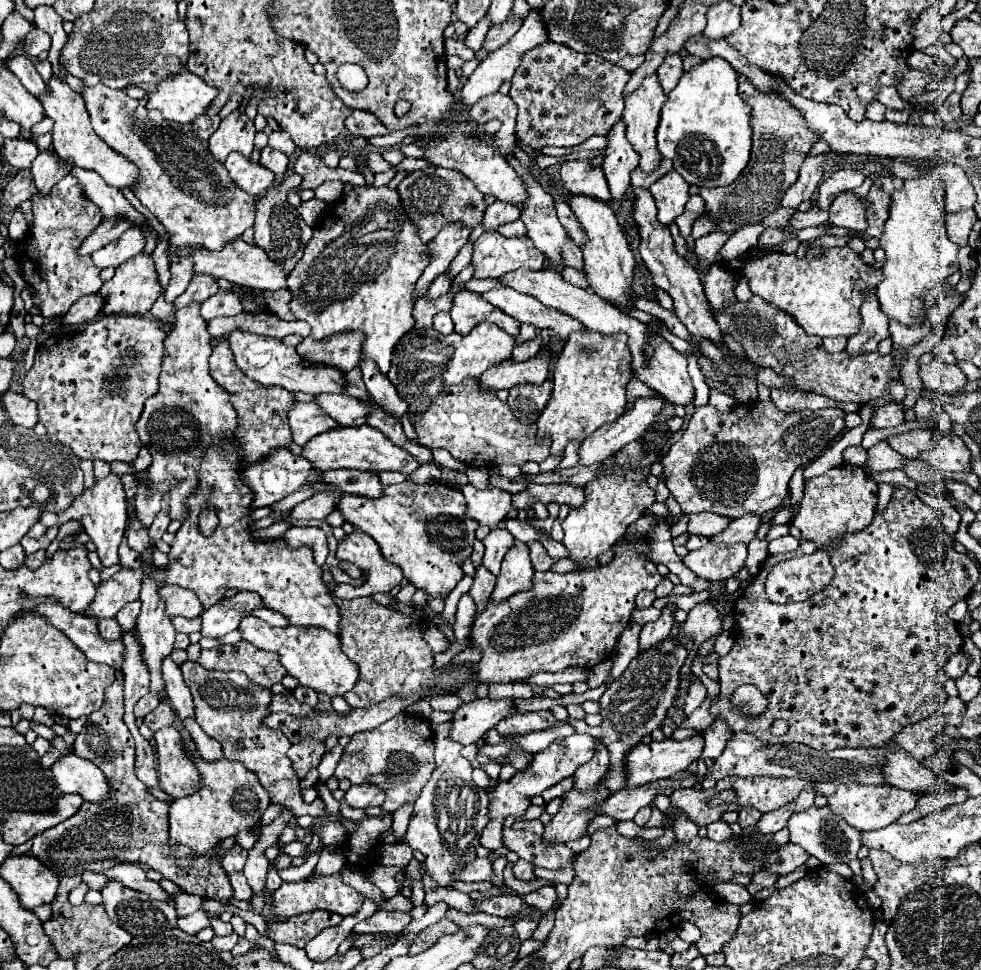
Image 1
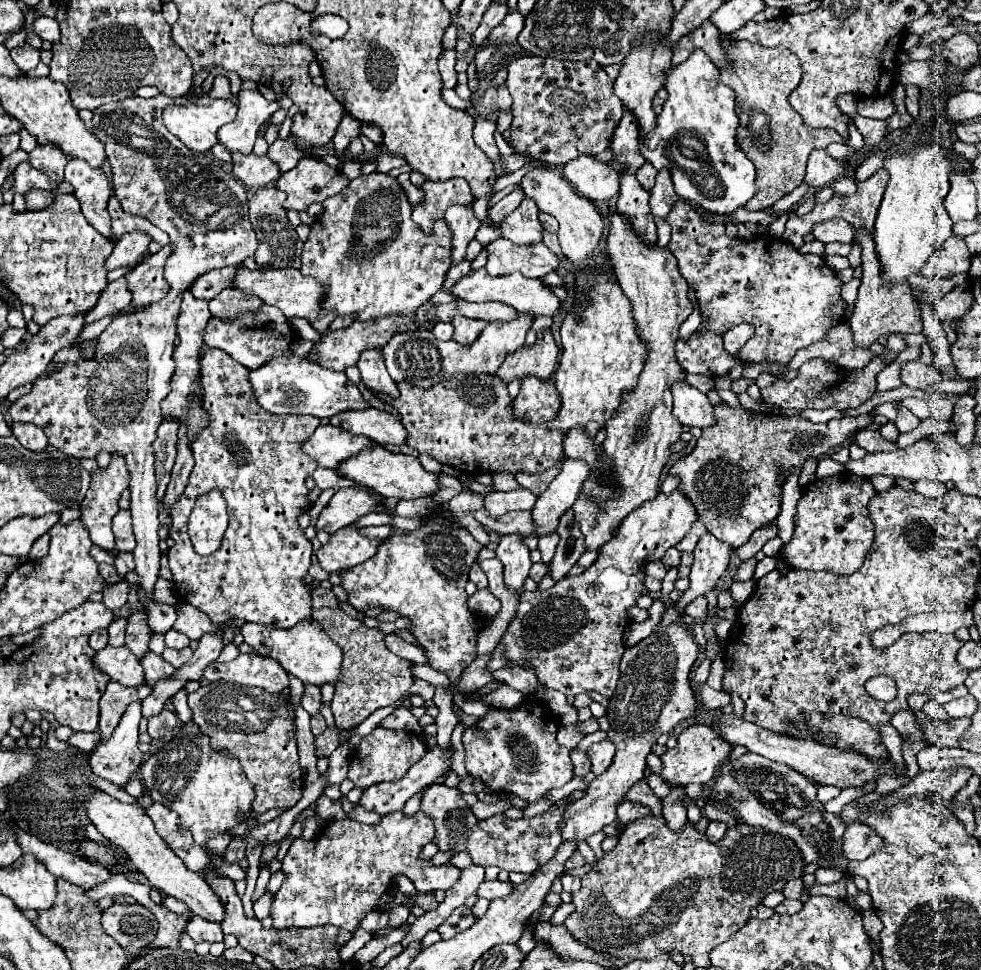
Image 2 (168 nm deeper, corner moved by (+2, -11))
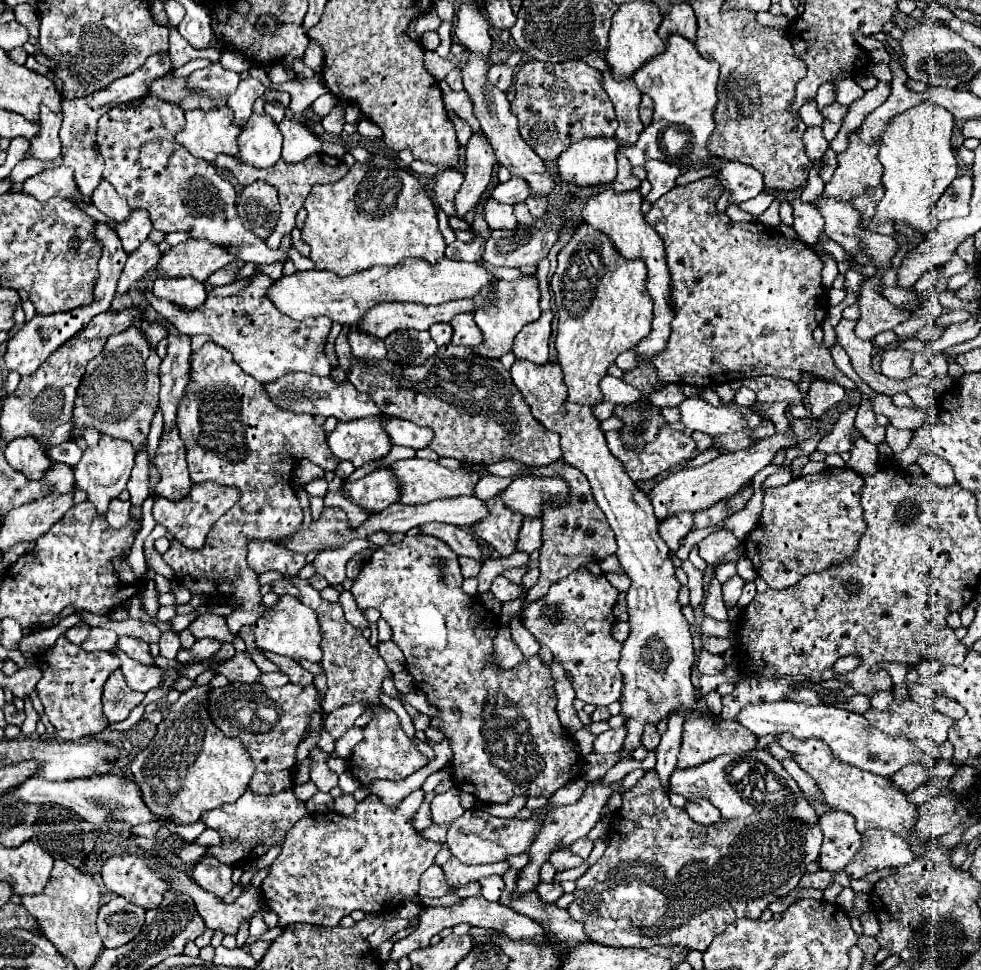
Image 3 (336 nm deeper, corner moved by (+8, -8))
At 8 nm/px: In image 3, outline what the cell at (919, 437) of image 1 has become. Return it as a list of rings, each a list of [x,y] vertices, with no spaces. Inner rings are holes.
[[[850,406],[844,414],[840,414],[838,422],[834,424],[832,434],[828,434],[824,440],[818,442],[818,452],[824,454],[842,454],[850,452],[852,448],[852,428],[854,428],[854,416],[858,412],[858,406]]]

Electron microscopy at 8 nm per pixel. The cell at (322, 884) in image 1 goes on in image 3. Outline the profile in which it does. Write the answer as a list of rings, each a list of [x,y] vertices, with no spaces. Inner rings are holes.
[[[416,790],[404,798],[398,808],[388,808],[376,794],[372,794],[358,802],[352,816],[342,816],[336,812],[308,814],[298,824],[294,824],[260,886],[266,904],[280,916],[280,926],[298,922],[336,926],[340,918],[348,916],[352,910],[382,914],[394,910],[402,900],[414,898],[418,894],[418,880],[422,872],[432,866],[434,856],[442,848],[436,842],[424,840],[420,832],[412,828],[412,816],[416,814],[422,800],[424,792]]]

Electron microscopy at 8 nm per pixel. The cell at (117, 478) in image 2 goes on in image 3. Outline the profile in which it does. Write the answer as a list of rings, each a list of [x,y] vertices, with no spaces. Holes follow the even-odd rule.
[[[102,434],[98,446],[94,446],[94,448],[88,446],[84,450],[82,460],[76,464],[76,470],[74,470],[76,486],[88,492],[88,500],[96,504],[100,514],[104,514],[108,510],[110,498],[118,498],[118,494],[126,488],[132,466],[134,466],[134,454],[136,454],[136,450],[132,450],[132,444],[128,444],[126,440]]]

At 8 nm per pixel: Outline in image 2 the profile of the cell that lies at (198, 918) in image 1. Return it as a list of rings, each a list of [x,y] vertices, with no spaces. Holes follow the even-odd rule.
[[[193,917],[188,921],[188,927],[186,927],[188,935],[200,943],[202,941],[208,941],[208,943],[214,943],[214,941],[222,941],[222,929],[220,929],[220,923],[210,923],[206,919],[201,917]]]

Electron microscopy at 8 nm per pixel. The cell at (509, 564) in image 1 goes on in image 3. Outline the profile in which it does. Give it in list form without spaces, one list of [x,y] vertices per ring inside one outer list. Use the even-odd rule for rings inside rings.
[[[500,496],[484,500],[484,504],[488,508],[488,516],[472,524],[472,532],[476,534],[476,538],[498,550],[502,556],[514,554],[518,530],[522,526],[524,516],[512,512],[506,504],[502,504]]]

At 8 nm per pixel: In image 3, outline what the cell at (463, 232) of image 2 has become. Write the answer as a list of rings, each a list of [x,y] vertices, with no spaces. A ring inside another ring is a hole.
[[[474,132],[464,146],[464,184],[456,196],[456,216],[464,216],[478,202],[490,182],[496,154],[482,132]]]

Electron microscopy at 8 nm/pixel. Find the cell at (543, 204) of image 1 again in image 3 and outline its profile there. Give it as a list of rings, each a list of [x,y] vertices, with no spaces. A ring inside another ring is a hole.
[[[492,198],[486,200],[482,214],[484,214],[484,220],[488,222],[488,226],[492,230],[496,230],[496,228],[516,228],[516,224],[518,224],[518,220],[512,212],[512,206],[500,204],[498,200],[492,200]]]

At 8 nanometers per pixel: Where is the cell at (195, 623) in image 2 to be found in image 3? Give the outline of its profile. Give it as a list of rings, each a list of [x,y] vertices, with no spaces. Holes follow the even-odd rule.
[[[204,614],[200,616],[196,622],[192,622],[190,626],[192,634],[196,638],[216,638],[220,642],[228,642],[228,644],[234,644],[236,636],[238,634],[232,634],[228,630],[228,624],[226,624],[226,618],[224,616],[216,616],[216,614]]]

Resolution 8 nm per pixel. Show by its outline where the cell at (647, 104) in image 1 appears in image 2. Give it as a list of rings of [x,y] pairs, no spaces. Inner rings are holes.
[[[662,39],[658,45],[646,45],[646,43],[638,43],[634,45],[632,53],[626,57],[626,61],[622,63],[622,71],[618,75],[618,79],[614,81],[614,93],[618,95],[618,99],[622,101],[622,105],[636,117],[638,121],[638,131],[640,131],[640,141],[646,137],[648,131],[654,129],[656,123],[656,113],[652,109],[652,99],[656,95],[658,89],[664,87],[666,83],[666,75],[670,71],[670,59],[672,59],[672,51],[666,43],[666,39]]]

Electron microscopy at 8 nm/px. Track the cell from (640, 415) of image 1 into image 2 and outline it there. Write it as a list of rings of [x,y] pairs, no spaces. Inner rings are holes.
[[[568,457],[562,461],[562,471],[554,477],[550,487],[538,497],[532,509],[532,517],[538,525],[538,535],[548,535],[556,531],[560,515],[574,505],[588,471],[590,467],[586,467],[582,459]]]

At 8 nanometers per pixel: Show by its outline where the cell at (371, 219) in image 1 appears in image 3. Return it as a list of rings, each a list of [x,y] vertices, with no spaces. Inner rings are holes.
[[[372,154],[372,160],[370,160],[368,164],[356,162],[356,164],[348,170],[348,174],[346,174],[342,180],[338,180],[338,182],[314,186],[314,188],[310,190],[306,202],[304,202],[304,208],[306,208],[308,216],[306,216],[306,224],[304,224],[304,228],[302,228],[302,240],[312,248],[312,256],[310,256],[310,258],[314,260],[314,264],[316,264],[318,270],[330,270],[330,272],[334,272],[334,274],[356,274],[356,272],[368,270],[368,268],[372,268],[372,266],[396,266],[402,258],[408,258],[408,256],[412,256],[412,258],[424,258],[424,260],[428,260],[430,264],[434,264],[438,258],[444,258],[446,242],[444,242],[444,238],[442,238],[442,234],[440,234],[440,230],[438,230],[438,218],[436,218],[436,204],[434,204],[434,200],[432,200],[430,196],[426,196],[426,190],[424,190],[424,186],[420,184],[420,180],[418,180],[416,174],[412,174],[412,172],[406,170],[406,168],[400,168],[394,160],[384,158],[384,156],[380,156],[380,154]]]

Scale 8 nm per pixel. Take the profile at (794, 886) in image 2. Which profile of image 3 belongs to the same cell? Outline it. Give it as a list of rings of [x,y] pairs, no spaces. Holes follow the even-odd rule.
[[[818,870],[814,874],[806,874],[800,880],[800,888],[816,888],[816,890],[826,890],[830,884],[834,882],[834,874],[826,872],[826,870]]]

